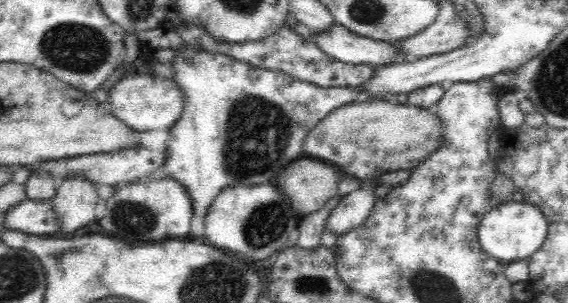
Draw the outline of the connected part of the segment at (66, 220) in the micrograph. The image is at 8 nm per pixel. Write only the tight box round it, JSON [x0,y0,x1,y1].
[51,176,99,236]

